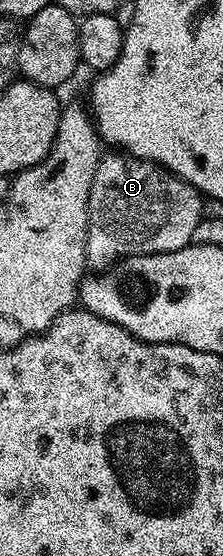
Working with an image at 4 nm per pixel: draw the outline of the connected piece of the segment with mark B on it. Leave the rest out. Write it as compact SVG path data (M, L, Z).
M122 152L104 153L89 192L87 266L96 266L96 271L103 272L108 269L106 266L114 267L131 255L183 249L192 244L193 231L204 217L203 195L170 169L141 162Z

